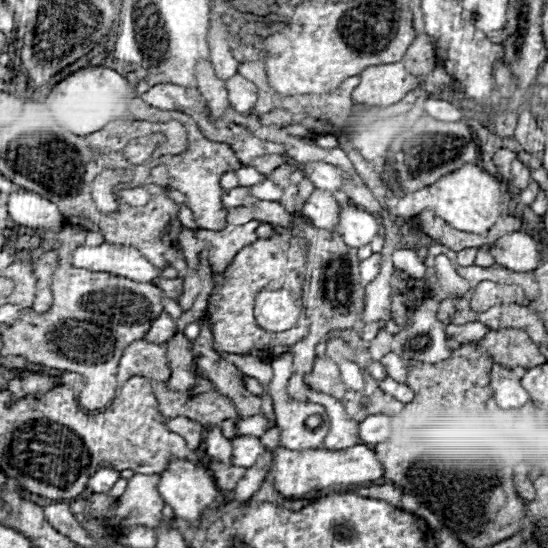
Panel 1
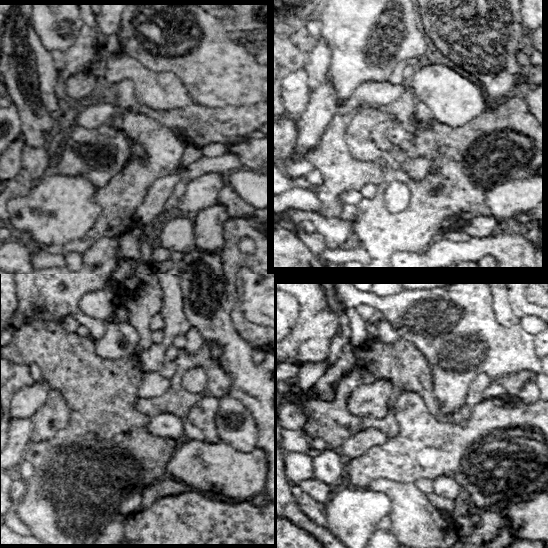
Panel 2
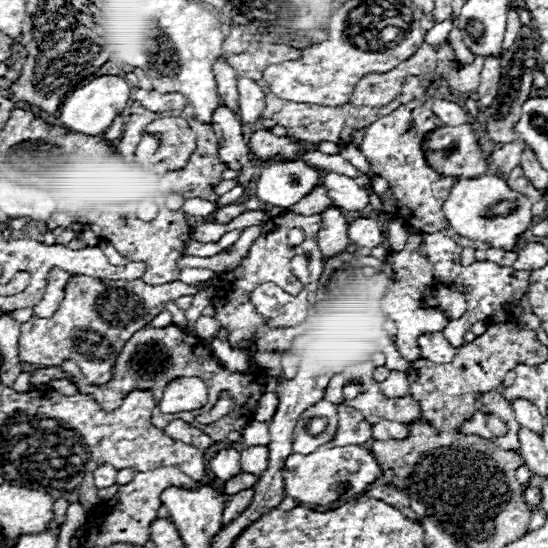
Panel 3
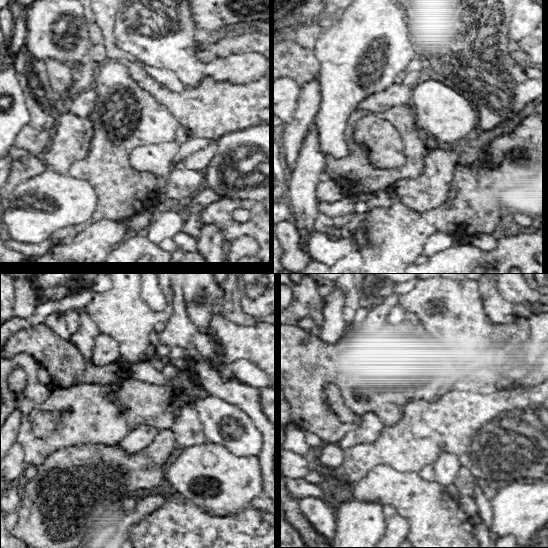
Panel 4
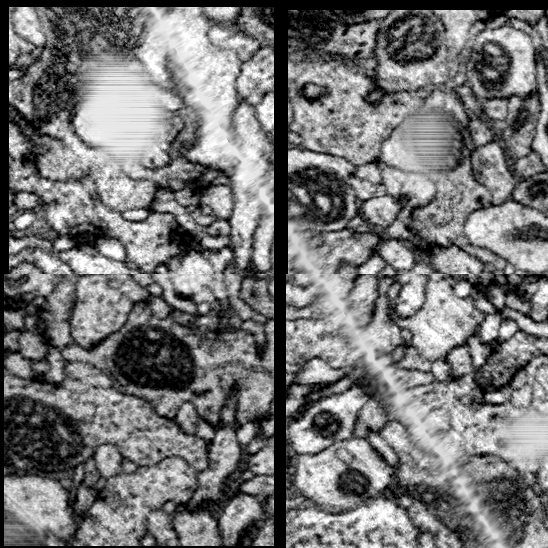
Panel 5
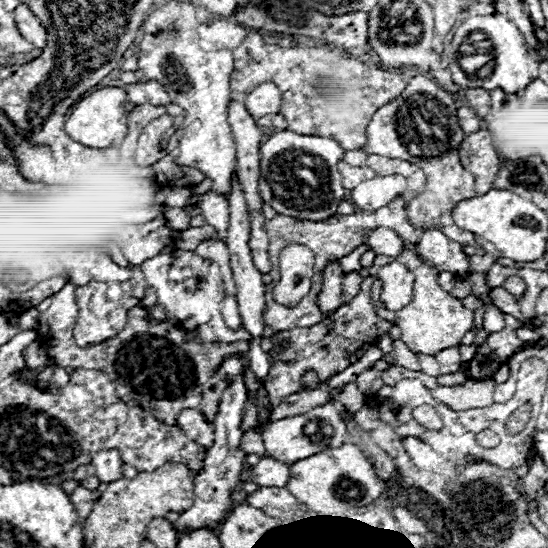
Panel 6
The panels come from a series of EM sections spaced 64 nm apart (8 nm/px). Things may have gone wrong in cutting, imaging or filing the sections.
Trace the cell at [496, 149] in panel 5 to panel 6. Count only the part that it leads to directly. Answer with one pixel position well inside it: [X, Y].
[477, 152]

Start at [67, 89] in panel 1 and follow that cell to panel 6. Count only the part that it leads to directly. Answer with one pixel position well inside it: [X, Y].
[98, 121]

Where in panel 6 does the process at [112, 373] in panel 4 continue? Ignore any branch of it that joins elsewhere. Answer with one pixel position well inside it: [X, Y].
[499, 345]

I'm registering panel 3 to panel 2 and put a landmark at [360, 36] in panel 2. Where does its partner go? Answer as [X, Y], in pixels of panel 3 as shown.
[181, 43]

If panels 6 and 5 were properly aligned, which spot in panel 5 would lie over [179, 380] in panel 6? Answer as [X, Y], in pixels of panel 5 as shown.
[180, 372]

